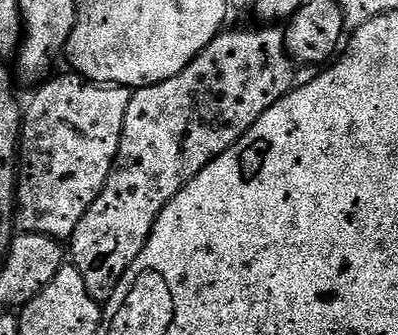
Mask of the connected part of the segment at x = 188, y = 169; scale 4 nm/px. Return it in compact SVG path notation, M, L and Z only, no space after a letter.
M259 26L256 32L224 30L181 74L160 84L132 91L129 110L121 130L121 142L111 167L107 184L81 218L77 230L69 238L69 260L85 278L89 298L105 302L113 294L119 280L133 266L137 254L147 245L161 210L209 162L229 150L273 106L296 87L297 65L287 53L285 32L279 26Z

